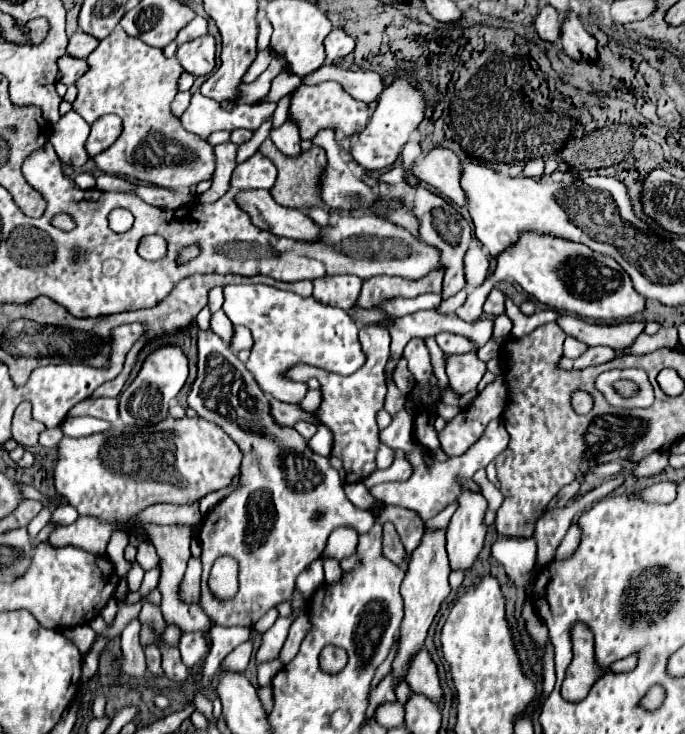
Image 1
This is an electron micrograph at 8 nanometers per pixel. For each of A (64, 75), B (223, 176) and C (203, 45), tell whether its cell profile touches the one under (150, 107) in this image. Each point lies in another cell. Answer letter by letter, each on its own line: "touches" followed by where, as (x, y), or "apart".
A: touches (85, 73)
B: touches (215, 162)
C: touches (179, 63)

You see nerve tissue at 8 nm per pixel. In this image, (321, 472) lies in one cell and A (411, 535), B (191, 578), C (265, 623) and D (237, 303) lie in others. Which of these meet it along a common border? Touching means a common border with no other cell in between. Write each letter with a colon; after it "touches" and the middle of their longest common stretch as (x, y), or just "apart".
A: touches (374, 516)
B: touches (200, 580)
C: touches (263, 615)
D: touches (255, 381)

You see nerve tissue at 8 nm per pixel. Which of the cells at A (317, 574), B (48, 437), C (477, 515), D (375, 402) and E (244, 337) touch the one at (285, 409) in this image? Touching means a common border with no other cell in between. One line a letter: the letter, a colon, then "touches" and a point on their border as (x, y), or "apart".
A: apart
B: apart
C: apart
D: touches (316, 418)
E: apart

